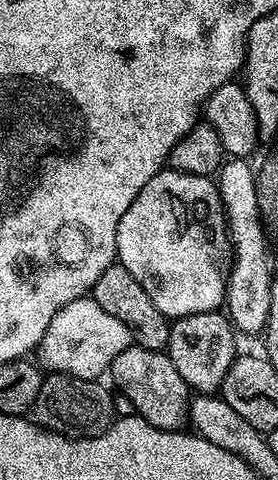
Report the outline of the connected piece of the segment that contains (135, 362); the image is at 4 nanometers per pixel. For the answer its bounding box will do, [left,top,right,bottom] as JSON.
[111,346,191,432]

